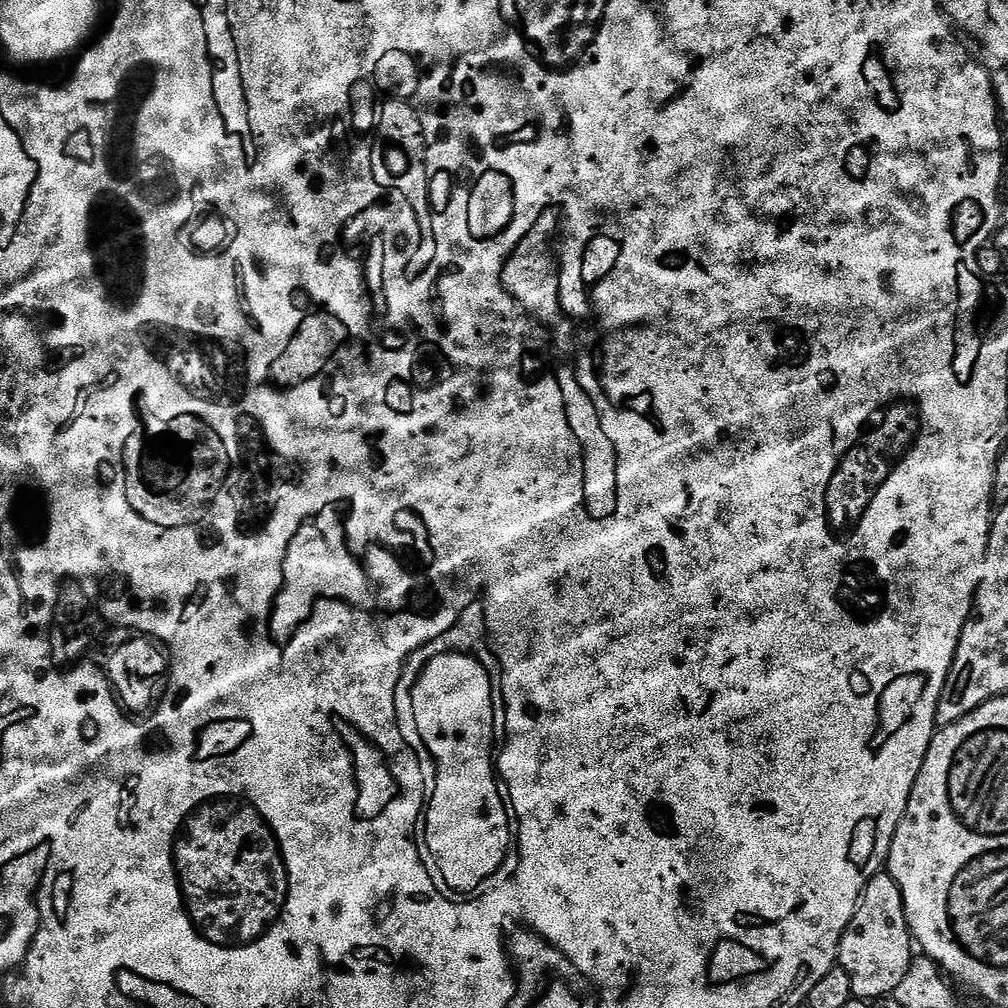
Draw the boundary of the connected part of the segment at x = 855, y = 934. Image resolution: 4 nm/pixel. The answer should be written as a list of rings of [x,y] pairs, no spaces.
[[[881,870],[864,887],[854,918],[842,934],[838,967],[846,970],[855,999],[875,1002],[895,993],[913,959],[914,941],[908,931],[902,890],[887,871]]]

